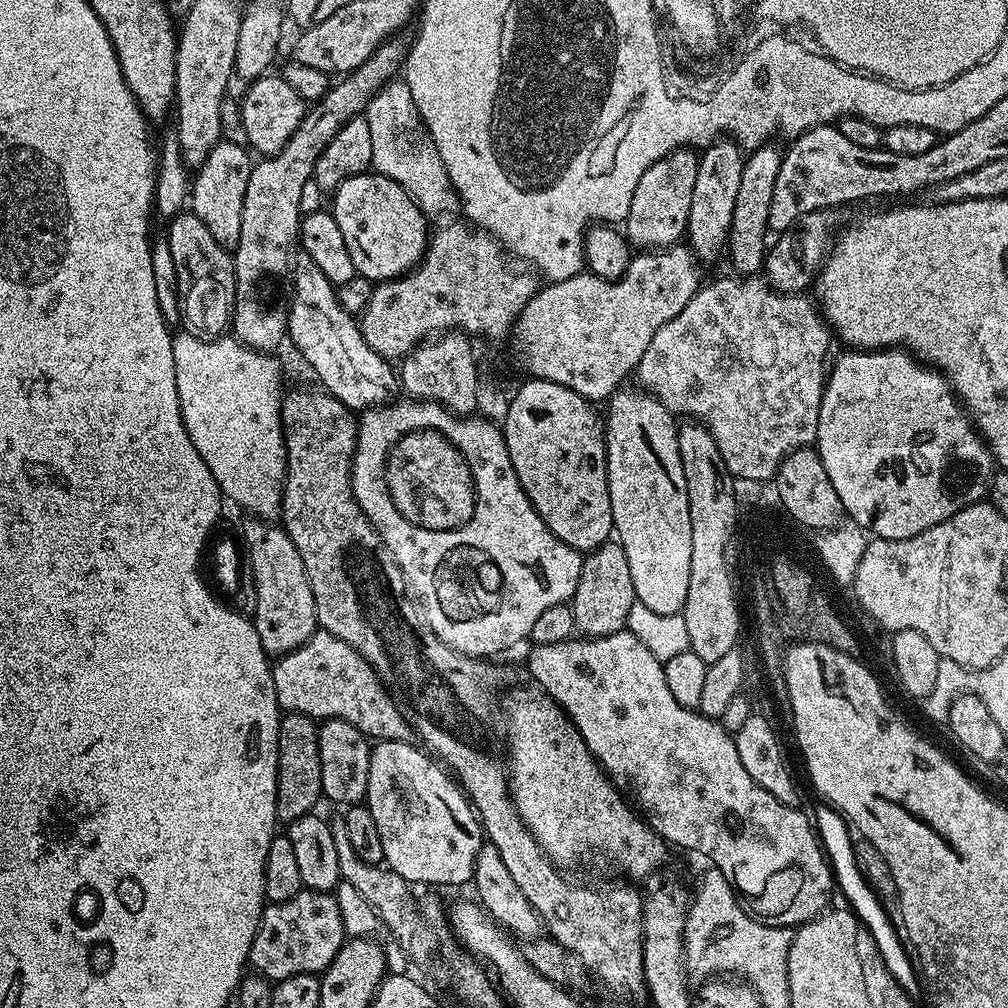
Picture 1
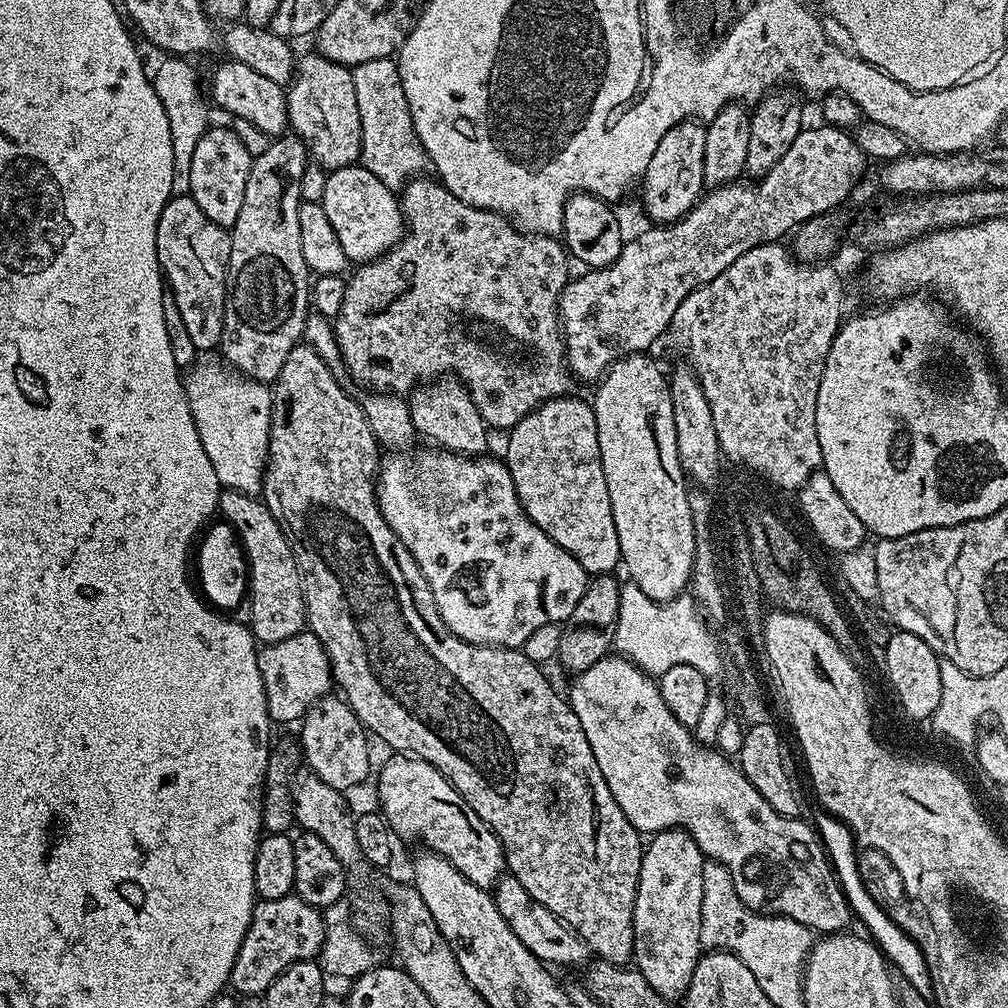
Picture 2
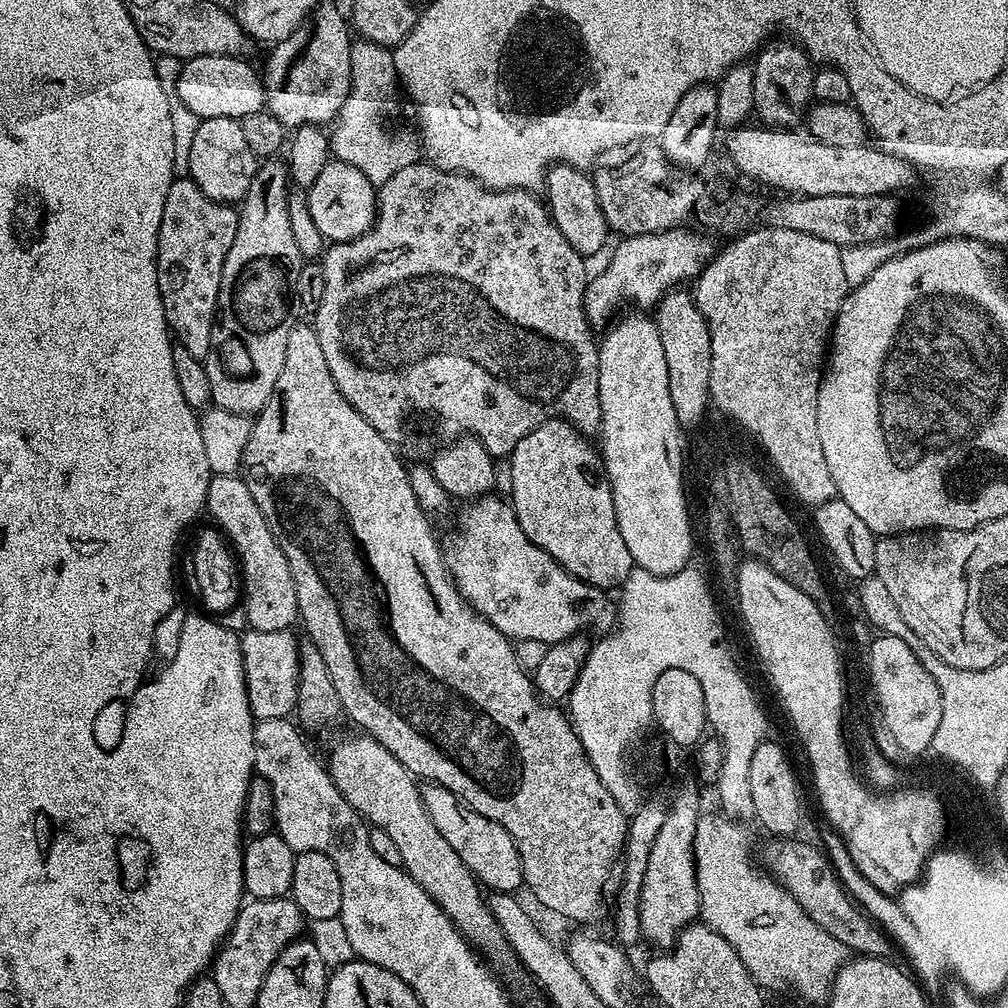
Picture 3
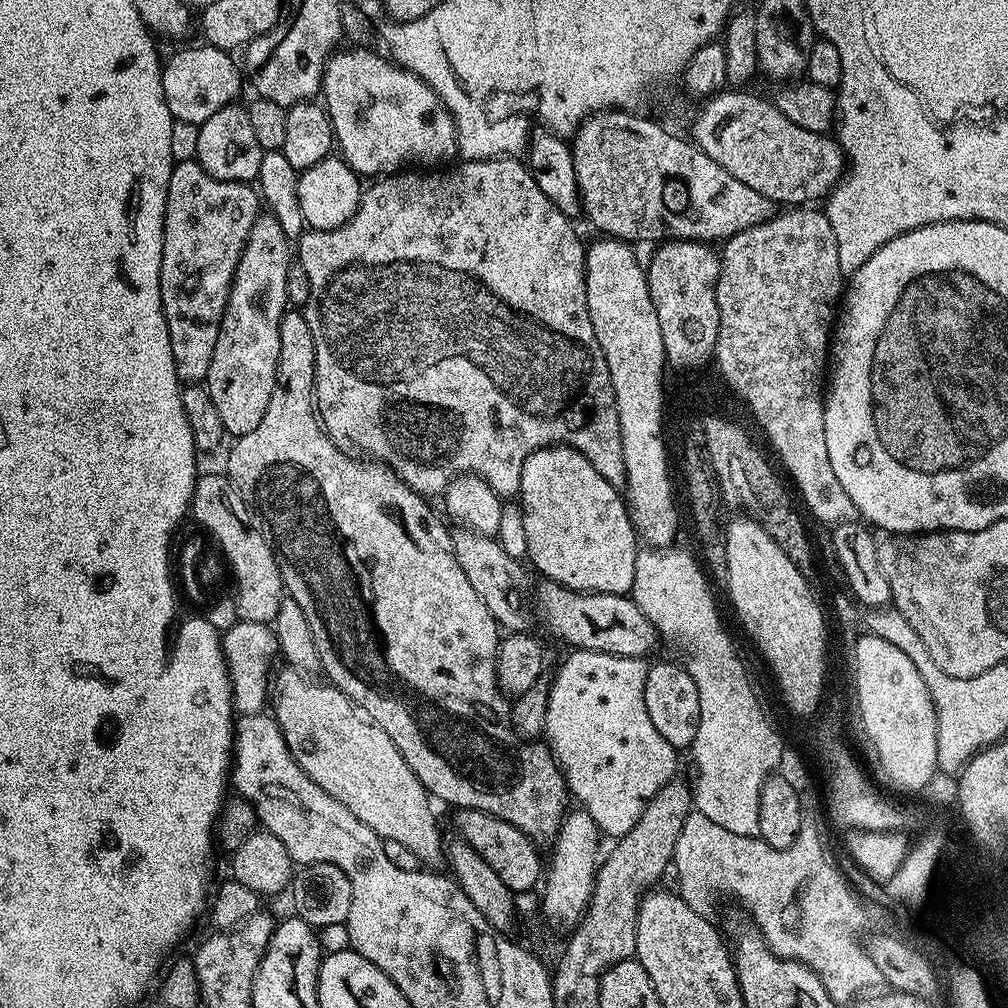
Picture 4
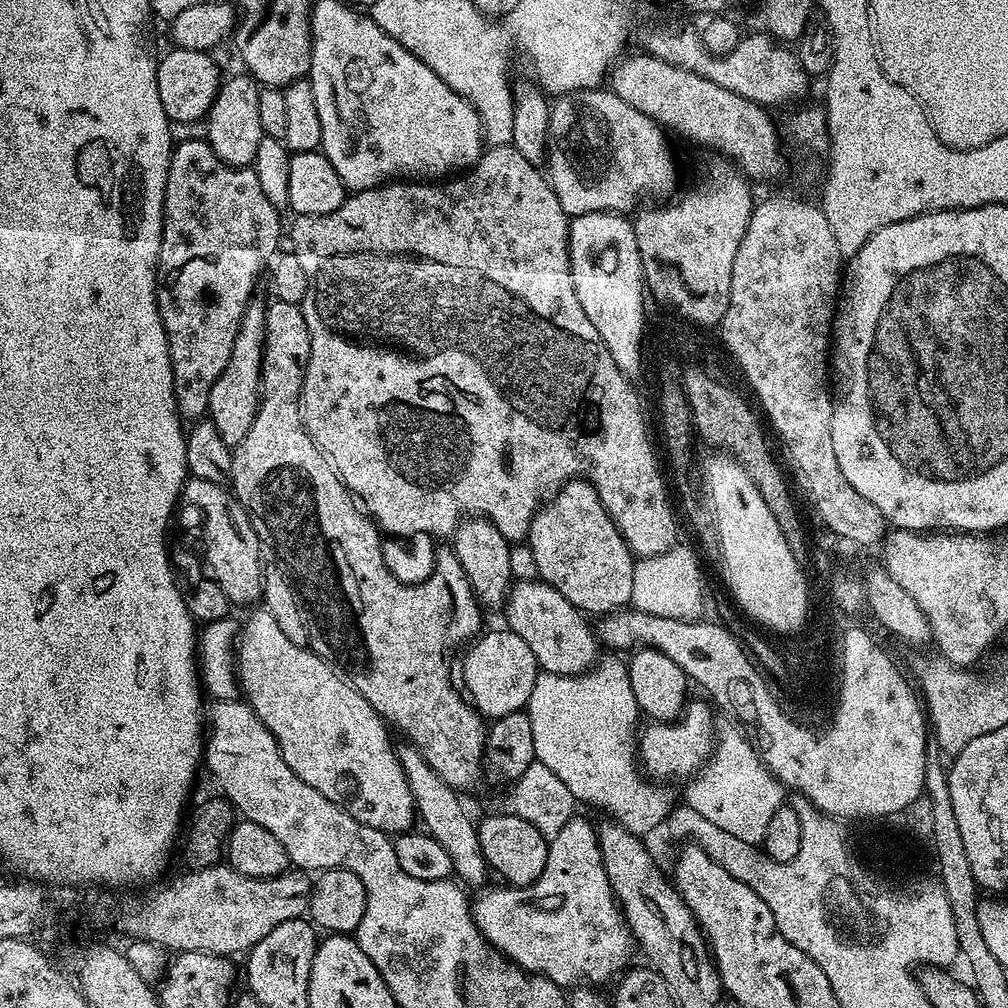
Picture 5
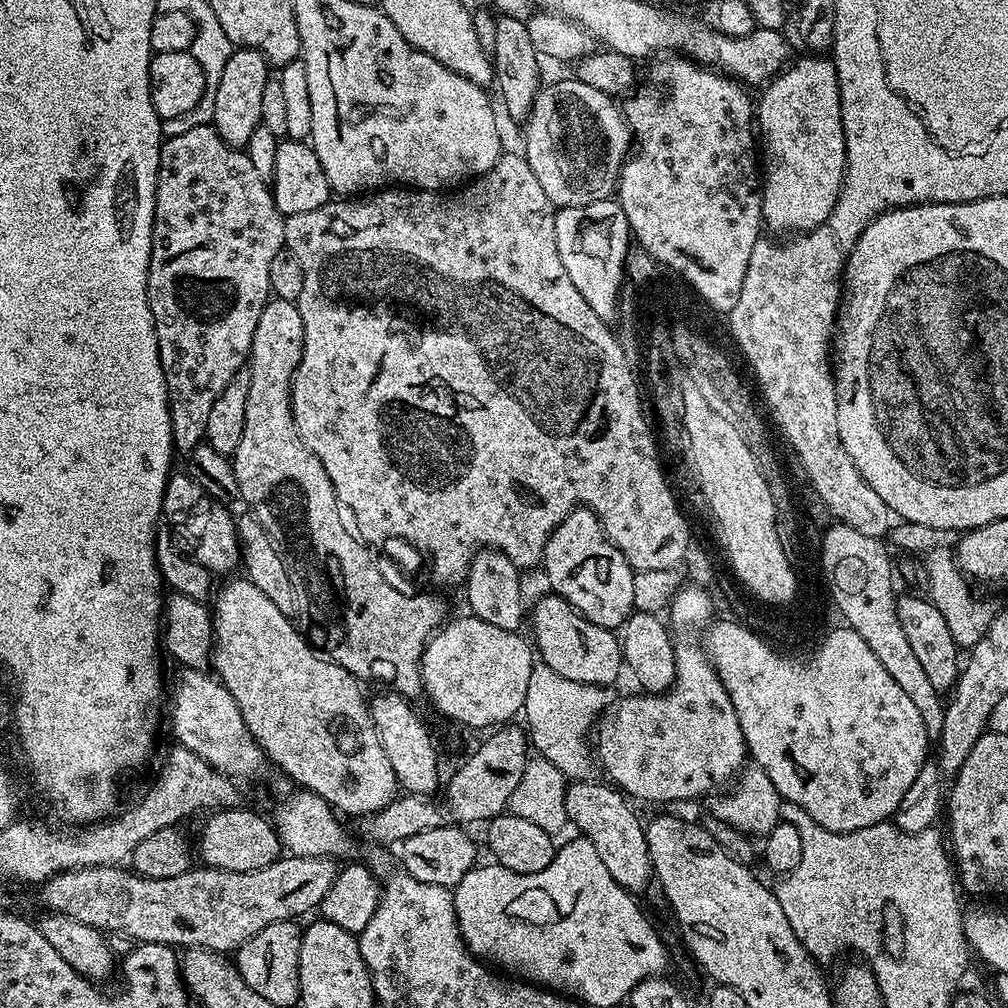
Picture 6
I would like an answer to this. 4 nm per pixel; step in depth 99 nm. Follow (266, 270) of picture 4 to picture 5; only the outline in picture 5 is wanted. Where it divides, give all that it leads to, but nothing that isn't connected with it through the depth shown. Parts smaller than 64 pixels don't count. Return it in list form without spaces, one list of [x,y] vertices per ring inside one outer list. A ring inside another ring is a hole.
[[[257,302],[249,303],[238,330],[238,338],[234,338],[234,350],[230,350],[230,362],[226,362],[226,370],[218,374],[218,382],[214,382],[214,390],[210,390],[210,402],[207,415],[218,426],[218,434],[222,434],[222,442],[234,449],[240,445],[242,438],[254,426],[256,408],[260,404],[260,367],[264,353],[264,317],[265,305]]]

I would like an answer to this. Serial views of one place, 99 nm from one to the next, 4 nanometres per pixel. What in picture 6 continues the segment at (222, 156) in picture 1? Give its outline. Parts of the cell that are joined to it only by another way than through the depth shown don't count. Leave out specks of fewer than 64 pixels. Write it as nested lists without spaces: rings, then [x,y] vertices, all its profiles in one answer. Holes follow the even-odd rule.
[[[237,47],[222,70],[222,78],[214,94],[214,118],[216,133],[232,148],[243,149],[250,142],[250,134],[260,125],[262,118],[262,90],[270,78],[270,65],[255,48]]]

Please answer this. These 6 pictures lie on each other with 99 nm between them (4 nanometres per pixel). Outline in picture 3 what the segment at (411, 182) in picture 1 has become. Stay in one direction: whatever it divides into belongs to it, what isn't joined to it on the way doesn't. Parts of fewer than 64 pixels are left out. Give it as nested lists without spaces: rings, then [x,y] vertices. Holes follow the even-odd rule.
[[[355,39],[350,52],[351,88],[346,102],[336,116],[330,130],[329,144],[335,159],[342,160],[350,166],[354,166],[364,174],[373,187],[379,188],[393,177],[394,173],[403,167],[415,164],[419,161],[420,152],[415,144],[406,136],[393,134],[386,130],[386,120],[392,110],[392,100],[398,88],[398,77],[393,62],[393,51],[378,43],[369,40]]]

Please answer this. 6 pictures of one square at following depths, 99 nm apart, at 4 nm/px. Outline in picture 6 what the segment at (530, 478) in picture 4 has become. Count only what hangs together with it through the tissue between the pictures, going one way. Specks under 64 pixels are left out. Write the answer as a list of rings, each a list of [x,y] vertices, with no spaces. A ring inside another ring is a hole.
[[[573,507],[572,513],[550,534],[544,547],[542,561],[543,575],[548,578],[548,587],[555,595],[561,596],[576,612],[581,612],[590,622],[603,628],[619,629],[636,608],[634,602],[634,578],[636,572],[626,562],[616,545],[608,539],[600,520],[590,508]]]

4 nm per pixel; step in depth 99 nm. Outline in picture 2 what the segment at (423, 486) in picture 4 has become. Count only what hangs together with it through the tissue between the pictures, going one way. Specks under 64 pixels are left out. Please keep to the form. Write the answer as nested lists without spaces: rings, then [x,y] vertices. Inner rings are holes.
[[[413,178],[404,184],[402,191],[399,193],[398,199],[400,202],[400,209],[404,211],[404,219],[406,221],[406,231],[404,237],[399,240],[394,247],[376,260],[369,260],[361,263],[360,268],[356,273],[353,271],[346,280],[346,294],[342,298],[342,308],[338,310],[338,314],[334,317],[334,327],[336,329],[336,341],[340,347],[340,358],[343,367],[348,368],[348,372],[360,384],[365,384],[368,390],[375,390],[380,394],[408,394],[417,387],[418,382],[431,382],[437,378],[444,378],[451,374],[455,379],[462,381],[468,387],[470,398],[474,402],[474,406],[478,406],[478,414],[482,414],[484,423],[488,425],[489,429],[496,430],[496,428],[504,428],[503,430],[511,430],[518,422],[522,422],[522,418],[526,418],[526,414],[530,414],[539,404],[544,404],[548,400],[553,400],[559,396],[569,395],[573,391],[574,377],[572,371],[568,368],[568,354],[566,351],[566,341],[564,333],[560,327],[560,295],[564,293],[564,287],[568,285],[570,273],[568,273],[568,264],[570,265],[570,256],[566,251],[563,243],[554,236],[538,236],[520,231],[515,224],[506,216],[500,216],[496,212],[490,210],[482,210],[470,206],[466,202],[462,202],[462,198],[454,198],[454,194],[450,194],[450,190],[445,184],[441,184],[439,179],[431,178],[432,180],[424,180],[425,178]]]

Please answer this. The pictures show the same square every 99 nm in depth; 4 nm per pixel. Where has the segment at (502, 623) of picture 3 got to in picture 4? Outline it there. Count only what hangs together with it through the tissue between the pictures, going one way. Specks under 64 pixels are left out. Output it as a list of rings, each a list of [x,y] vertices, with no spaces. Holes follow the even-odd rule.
[[[547,579],[541,583],[542,584],[538,585],[536,588],[536,612],[534,608],[535,619],[537,616],[537,618],[540,619],[541,622],[544,623],[545,626],[548,627],[558,639],[565,640],[566,643],[572,644],[568,646],[571,646],[573,649],[579,650],[585,648],[586,650],[605,652],[606,654],[614,654],[615,656],[635,656],[637,658],[644,658],[647,657],[647,652],[650,651],[655,644],[658,644],[658,633],[656,627],[654,627],[653,624],[648,621],[646,614],[642,614],[642,610],[636,603],[633,602],[631,595],[625,594],[623,596],[619,596],[618,594],[602,594],[601,592],[575,592],[566,586],[556,584],[553,580]]]

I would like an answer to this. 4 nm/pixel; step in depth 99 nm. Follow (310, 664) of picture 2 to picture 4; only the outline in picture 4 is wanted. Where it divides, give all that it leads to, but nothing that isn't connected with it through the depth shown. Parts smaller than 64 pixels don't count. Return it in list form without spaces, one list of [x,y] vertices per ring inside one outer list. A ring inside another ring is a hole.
[[[239,619],[237,624],[222,633],[224,661],[232,683],[232,706],[240,716],[264,712],[270,700],[270,677],[272,663],[278,660],[276,633],[262,622],[246,622]]]

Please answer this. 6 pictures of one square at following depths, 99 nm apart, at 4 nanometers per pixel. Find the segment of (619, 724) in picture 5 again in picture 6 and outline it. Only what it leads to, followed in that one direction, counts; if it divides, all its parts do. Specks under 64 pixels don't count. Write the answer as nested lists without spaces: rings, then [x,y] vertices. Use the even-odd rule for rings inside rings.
[[[542,662],[533,663],[530,686],[526,686],[526,702],[522,709],[523,719],[528,719],[526,732],[531,747],[553,763],[569,781],[575,782],[593,775],[594,756],[590,751],[590,733],[601,719],[600,711],[608,704],[608,692],[607,687],[598,684],[570,682],[570,678],[554,674],[550,666]]]

